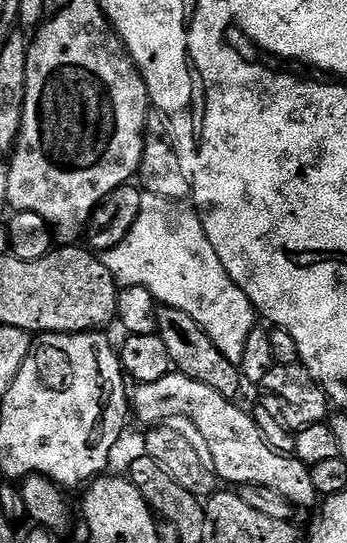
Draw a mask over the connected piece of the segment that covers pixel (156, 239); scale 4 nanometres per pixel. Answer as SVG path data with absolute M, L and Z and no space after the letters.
M144 196L133 231L117 247L102 254L102 263L120 286L144 288L160 306L185 311L207 332L217 351L238 366L241 355L245 355L245 339L256 328L257 314L250 299L229 279L221 259L217 259L198 212L183 208L187 207Z

